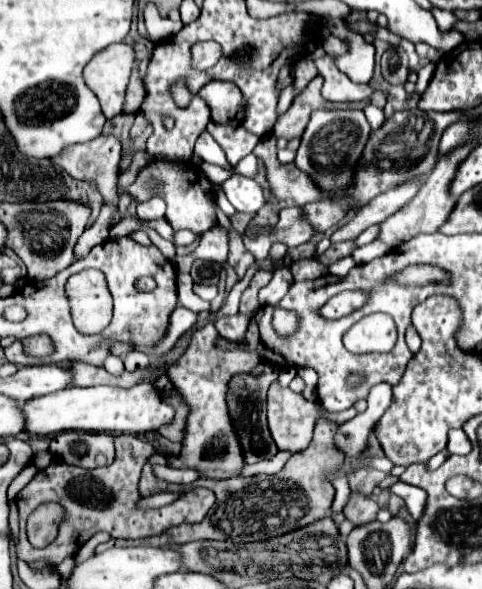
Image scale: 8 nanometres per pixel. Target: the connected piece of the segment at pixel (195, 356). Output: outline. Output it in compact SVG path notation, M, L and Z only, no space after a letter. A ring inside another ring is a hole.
M213 323L203 325L195 333L195 341L185 351L185 355L171 365L167 375L173 379L175 387L191 407L191 415L187 419L187 433L183 439L183 451L179 457L171 457L171 467L191 467L199 469L203 477L211 479L227 479L239 473L245 465L243 457L239 455L239 443L235 439L235 431L231 431L231 421L227 419L225 407L225 391L227 379L235 375L235 371L251 371L261 363L261 357L253 351L243 351L241 347L235 349L221 349L217 345L219 333Z

